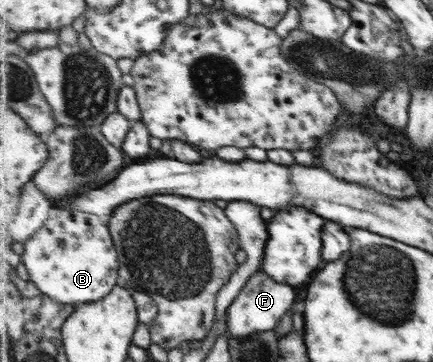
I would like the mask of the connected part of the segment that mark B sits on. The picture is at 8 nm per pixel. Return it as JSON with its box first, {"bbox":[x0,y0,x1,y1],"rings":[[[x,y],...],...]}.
{"bbox":[21,208,118,307],"rings":[[[56,208],[47,223],[25,244],[21,256],[31,281],[42,294],[63,305],[76,307],[101,301],[118,284],[118,248],[106,219],[95,214]]]}

